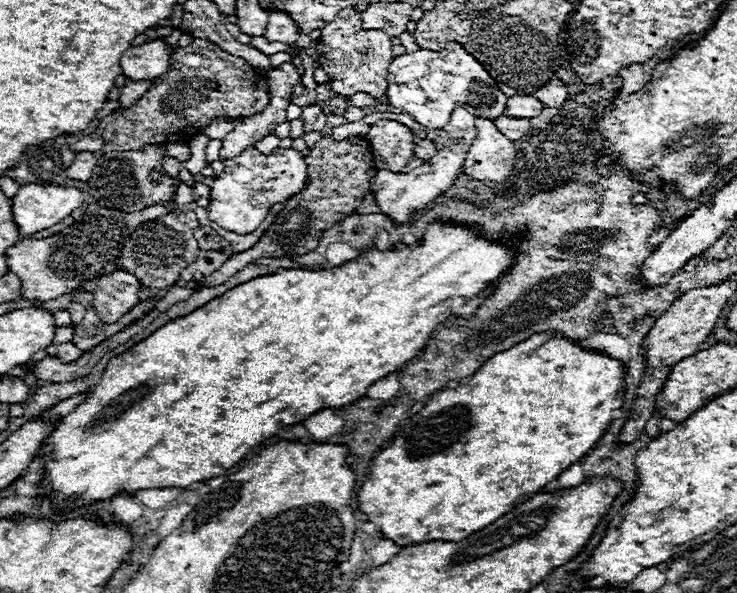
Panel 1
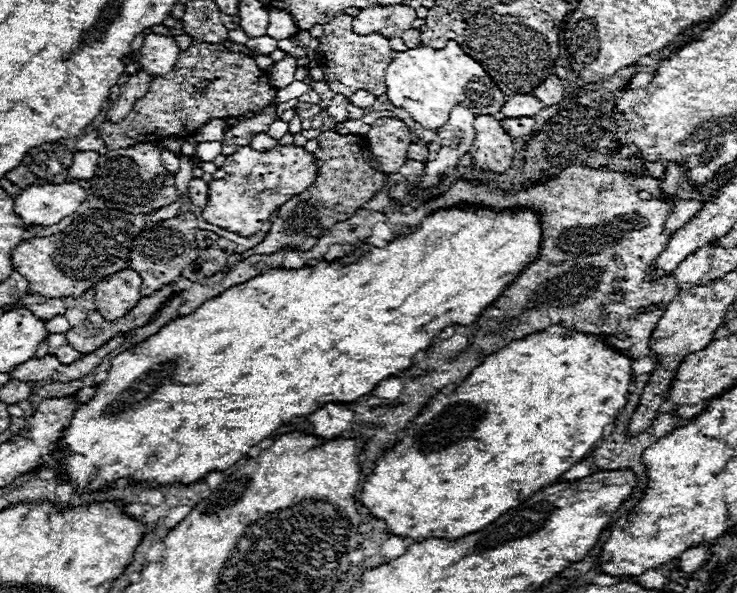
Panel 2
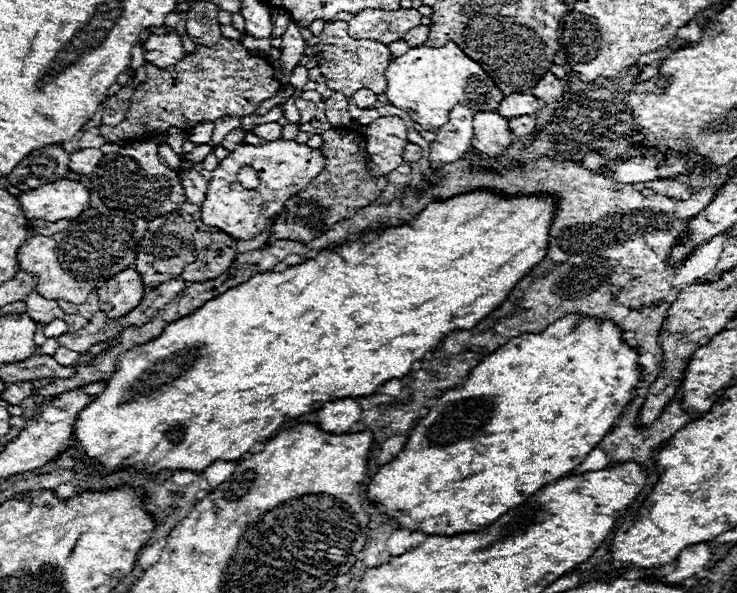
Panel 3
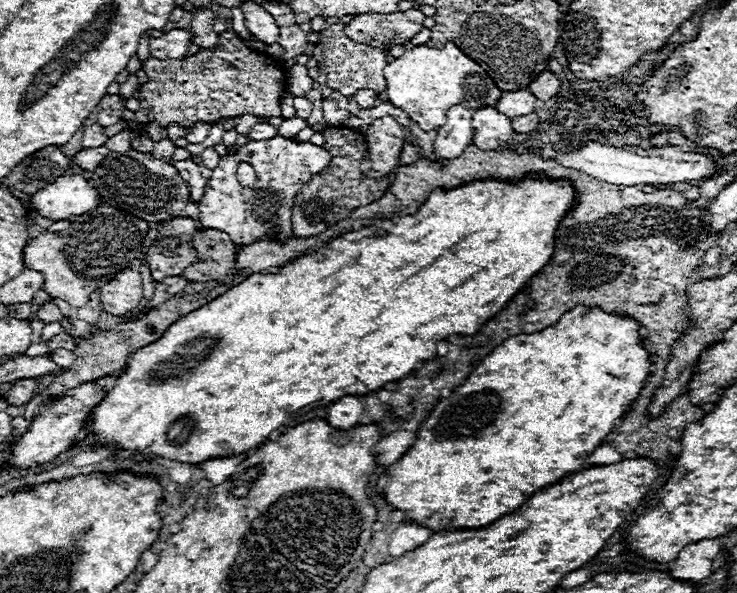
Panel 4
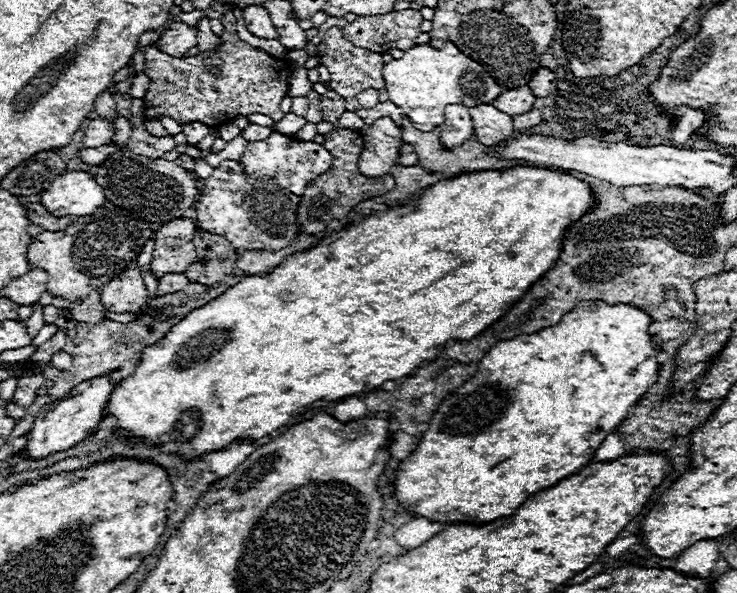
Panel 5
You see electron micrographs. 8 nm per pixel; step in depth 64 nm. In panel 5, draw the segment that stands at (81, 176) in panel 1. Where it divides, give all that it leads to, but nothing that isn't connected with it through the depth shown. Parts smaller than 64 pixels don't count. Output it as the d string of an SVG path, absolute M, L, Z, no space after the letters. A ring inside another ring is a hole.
M112 142L112 144L106 144L106 146L100 146L100 148L84 148L84 150L80 150L80 158L82 158L82 162L86 162L86 164L100 164L100 162L104 162L104 158L108 158L110 154L114 154L114 152L118 152L120 148Z

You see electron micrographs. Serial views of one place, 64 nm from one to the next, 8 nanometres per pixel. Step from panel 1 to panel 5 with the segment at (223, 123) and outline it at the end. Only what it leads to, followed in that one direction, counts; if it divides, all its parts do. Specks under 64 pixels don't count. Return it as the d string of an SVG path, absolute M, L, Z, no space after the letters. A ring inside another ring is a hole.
M192 122L182 125L188 143L198 143L210 132L210 127L200 122Z

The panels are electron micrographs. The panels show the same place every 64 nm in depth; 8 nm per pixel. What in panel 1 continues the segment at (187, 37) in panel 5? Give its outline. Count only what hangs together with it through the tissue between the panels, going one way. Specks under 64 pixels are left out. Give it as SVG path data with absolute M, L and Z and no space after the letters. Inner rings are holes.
M164 38L146 40L142 46L128 48L122 58L120 66L128 78L142 80L142 78L156 78L168 72L170 56L174 48L170 48Z

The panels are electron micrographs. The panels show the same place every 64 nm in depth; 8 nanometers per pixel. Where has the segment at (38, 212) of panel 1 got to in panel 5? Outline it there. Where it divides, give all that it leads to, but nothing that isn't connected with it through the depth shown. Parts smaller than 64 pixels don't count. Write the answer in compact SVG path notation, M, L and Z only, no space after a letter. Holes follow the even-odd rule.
M68 172L42 192L42 204L54 216L90 216L104 202L104 188L88 172Z

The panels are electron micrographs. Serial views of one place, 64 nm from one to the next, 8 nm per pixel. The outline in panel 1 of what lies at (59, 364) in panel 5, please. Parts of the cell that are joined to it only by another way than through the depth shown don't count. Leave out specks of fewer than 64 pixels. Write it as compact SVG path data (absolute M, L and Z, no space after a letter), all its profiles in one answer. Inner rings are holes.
M66 342L66 344L58 344L58 346L56 346L56 354L54 354L54 356L68 364L68 362L74 362L76 358L80 358L80 354L82 354L82 352L80 352L72 342Z

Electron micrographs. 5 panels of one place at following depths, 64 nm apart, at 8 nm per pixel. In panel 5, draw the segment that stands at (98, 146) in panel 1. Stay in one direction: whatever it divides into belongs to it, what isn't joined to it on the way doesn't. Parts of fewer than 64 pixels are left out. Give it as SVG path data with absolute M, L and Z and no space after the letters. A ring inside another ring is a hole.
M94 118L90 120L90 124L84 130L84 138L82 138L82 146L84 148L96 148L96 146L104 146L112 140L116 128L112 122L108 122L106 118Z

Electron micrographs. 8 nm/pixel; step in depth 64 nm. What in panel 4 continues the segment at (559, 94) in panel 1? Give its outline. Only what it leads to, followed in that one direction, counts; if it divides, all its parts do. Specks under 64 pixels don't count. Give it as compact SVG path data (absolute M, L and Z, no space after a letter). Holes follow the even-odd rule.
M544 70L544 72L532 82L532 86L528 86L528 88L530 88L530 92L532 92L536 98L548 100L548 98L552 98L552 96L560 90L560 82L558 82L558 78L556 78L550 70Z

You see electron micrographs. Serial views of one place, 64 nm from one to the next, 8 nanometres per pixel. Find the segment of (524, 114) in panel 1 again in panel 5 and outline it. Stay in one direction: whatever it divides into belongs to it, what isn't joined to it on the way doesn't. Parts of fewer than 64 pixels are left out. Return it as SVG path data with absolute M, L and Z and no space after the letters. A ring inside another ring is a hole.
M518 86L518 88L510 88L506 92L502 92L496 100L494 106L498 110L504 110L506 114L524 114L528 110L534 108L534 100L536 96L532 94L532 90L528 86Z

